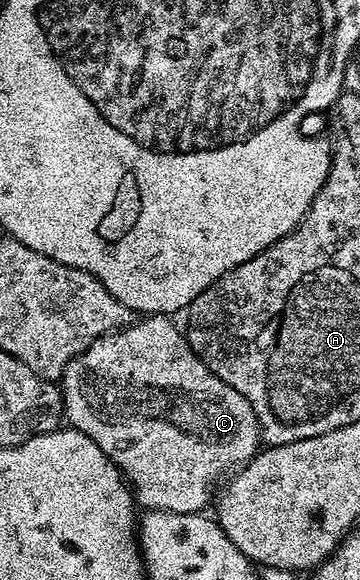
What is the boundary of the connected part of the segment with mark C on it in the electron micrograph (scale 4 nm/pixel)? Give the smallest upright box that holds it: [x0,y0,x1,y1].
[62,315,262,513]

